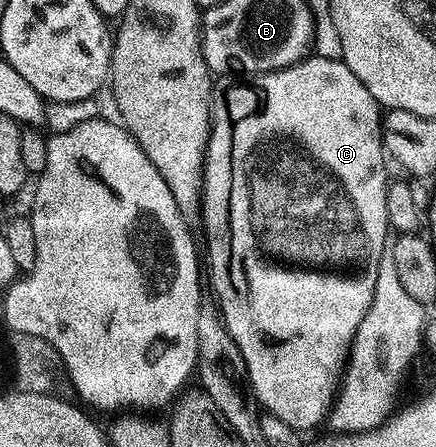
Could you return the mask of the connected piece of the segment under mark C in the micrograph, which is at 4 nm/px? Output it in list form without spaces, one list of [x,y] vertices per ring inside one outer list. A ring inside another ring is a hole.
[[[315,55],[307,56],[301,61],[297,61],[294,65],[289,65],[286,69],[281,69],[275,73],[260,73],[251,76],[249,79],[230,79],[238,81],[230,81],[223,89],[219,88],[212,98],[212,124],[210,126],[210,142],[206,144],[206,167],[204,170],[204,180],[202,183],[202,224],[206,229],[206,247],[210,251],[210,277],[214,280],[214,293],[216,304],[222,314],[222,318],[226,321],[228,331],[232,335],[232,339],[236,339],[236,347],[240,347],[240,351],[244,355],[244,363],[246,370],[250,376],[250,388],[261,408],[265,412],[276,415],[276,419],[284,419],[284,423],[288,423],[294,429],[299,431],[307,431],[306,429],[314,429],[321,421],[327,420],[328,414],[333,410],[336,404],[336,398],[340,393],[340,386],[344,380],[344,370],[348,365],[350,350],[354,343],[354,336],[360,327],[360,323],[364,319],[364,315],[372,307],[372,303],[376,300],[374,296],[374,288],[376,287],[376,275],[378,268],[382,262],[382,253],[388,247],[388,237],[386,241],[386,233],[391,232],[390,220],[388,219],[388,207],[386,206],[386,186],[388,184],[388,176],[386,177],[386,161],[387,154],[384,152],[382,143],[382,117],[380,116],[380,106],[374,96],[368,91],[368,87],[364,87],[364,83],[360,83],[360,79],[356,79],[356,75],[352,75],[352,71],[346,66],[345,61],[337,61],[336,59],[324,59]]]

